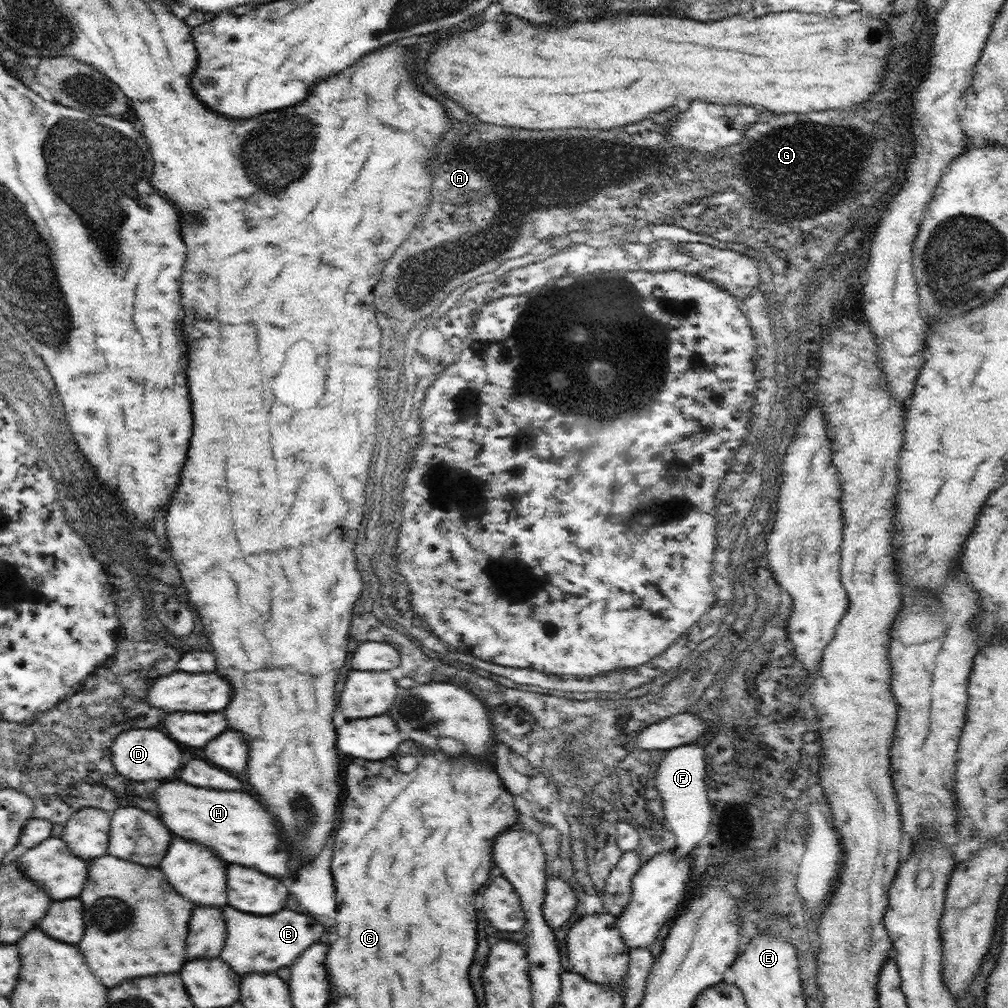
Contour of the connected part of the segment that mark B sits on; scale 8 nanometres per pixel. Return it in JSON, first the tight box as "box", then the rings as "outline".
{"box":[220,906,324,977],"outline":[[[226,906],[222,912],[228,934],[220,958],[241,977],[251,972],[274,973],[279,968],[290,966],[296,960],[296,956],[318,943],[324,932],[320,922],[294,910],[280,910],[270,916],[254,916]]]}

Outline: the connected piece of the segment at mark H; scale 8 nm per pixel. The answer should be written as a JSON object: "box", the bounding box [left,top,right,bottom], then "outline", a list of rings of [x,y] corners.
{"box":[152,782,291,880],"outline":[[[168,782],[154,790],[152,798],[162,810],[166,828],[186,840],[196,840],[210,846],[222,860],[256,868],[280,880],[291,876],[288,870],[288,846],[274,826],[272,814],[246,792],[206,790],[186,782]]]}

